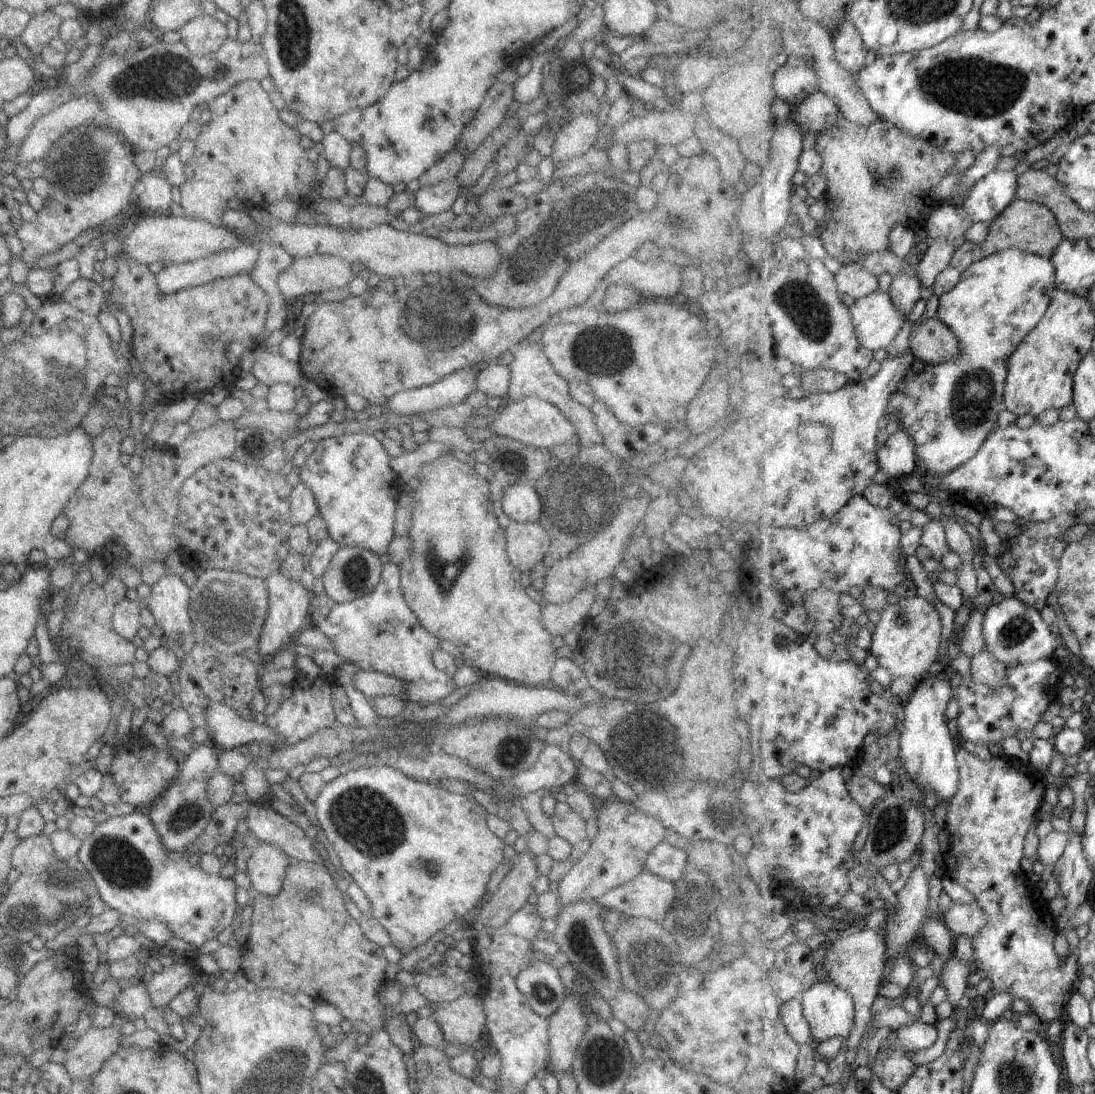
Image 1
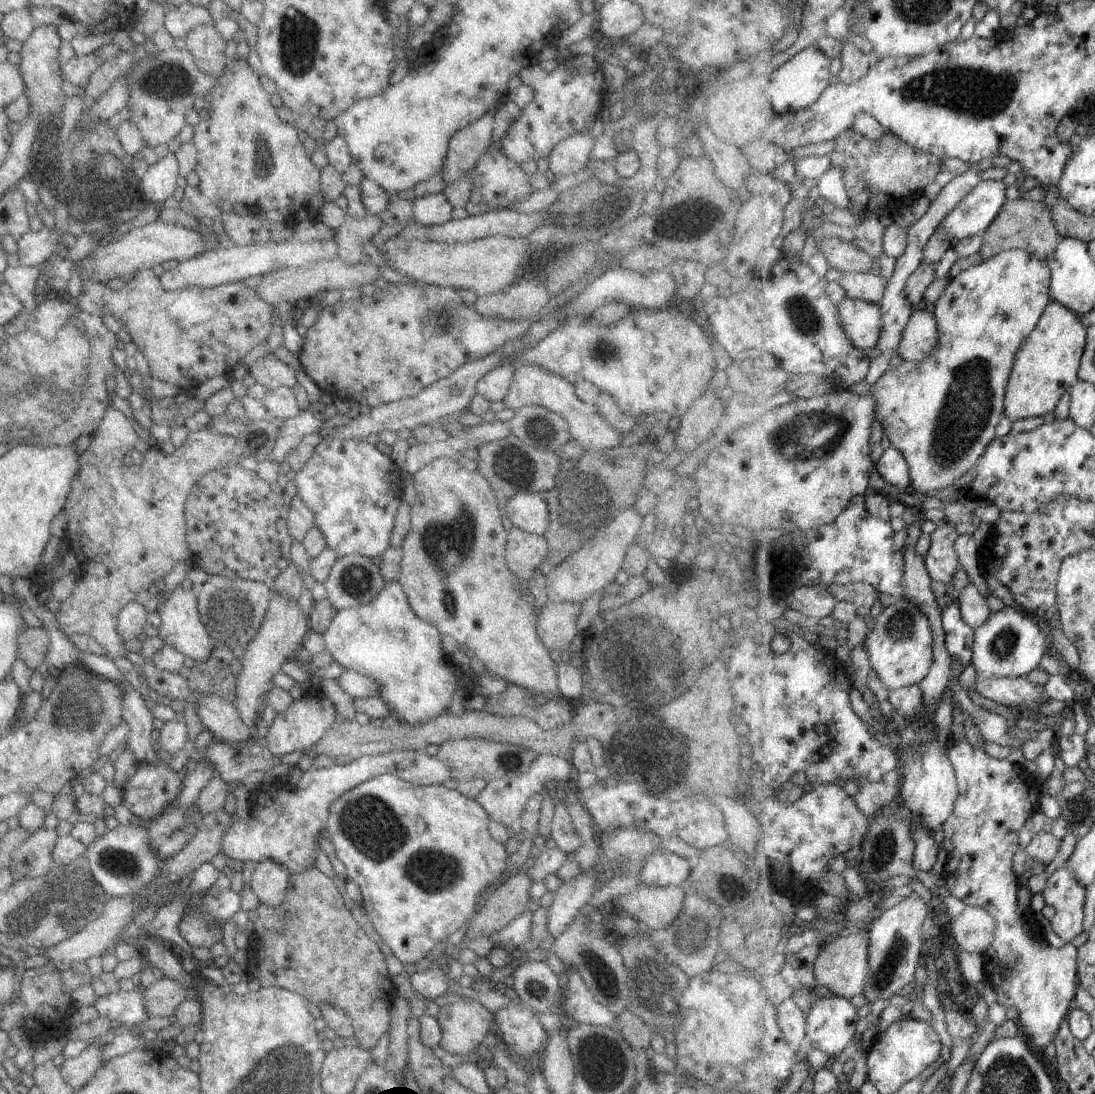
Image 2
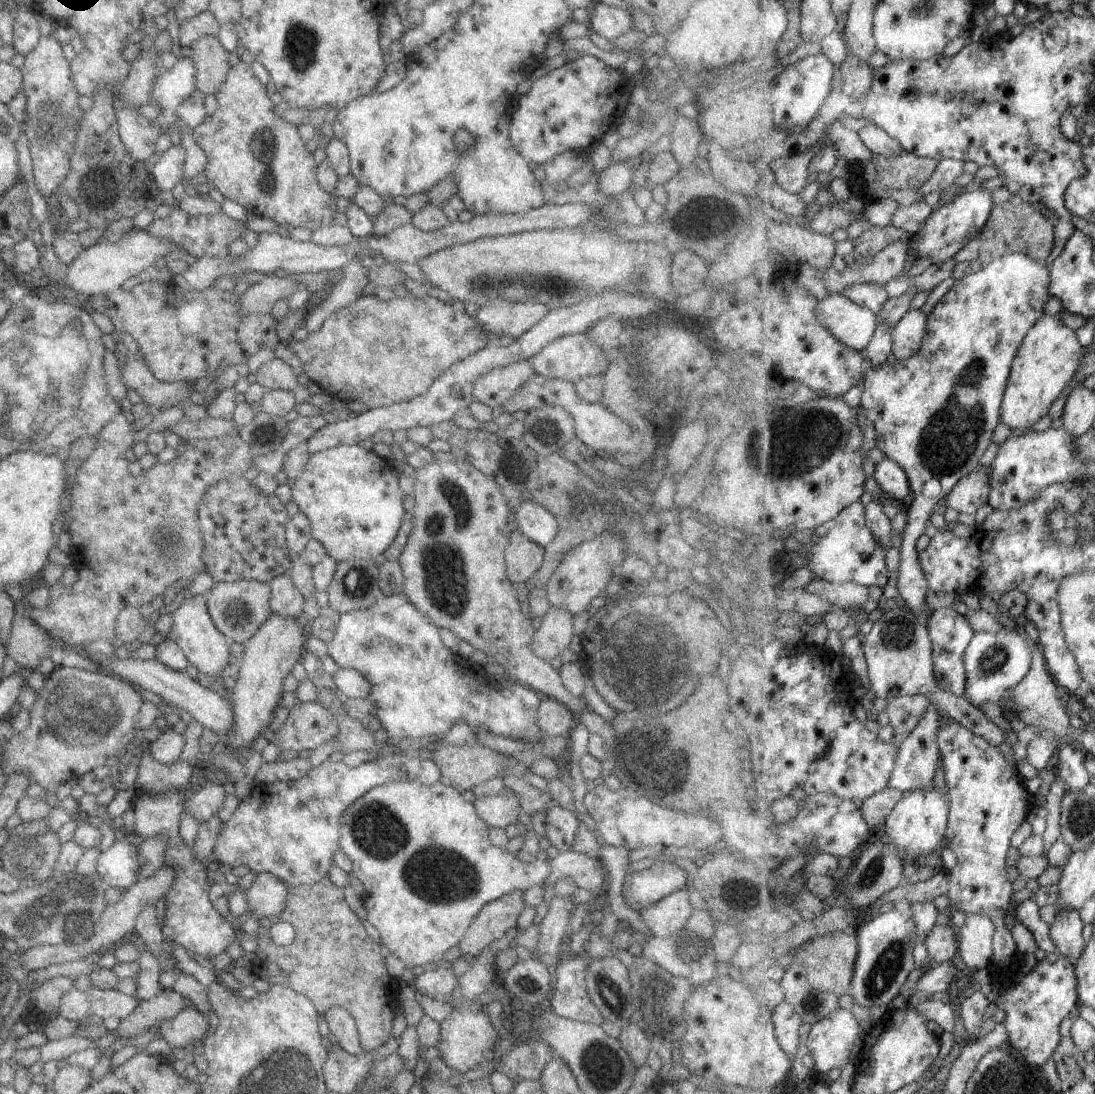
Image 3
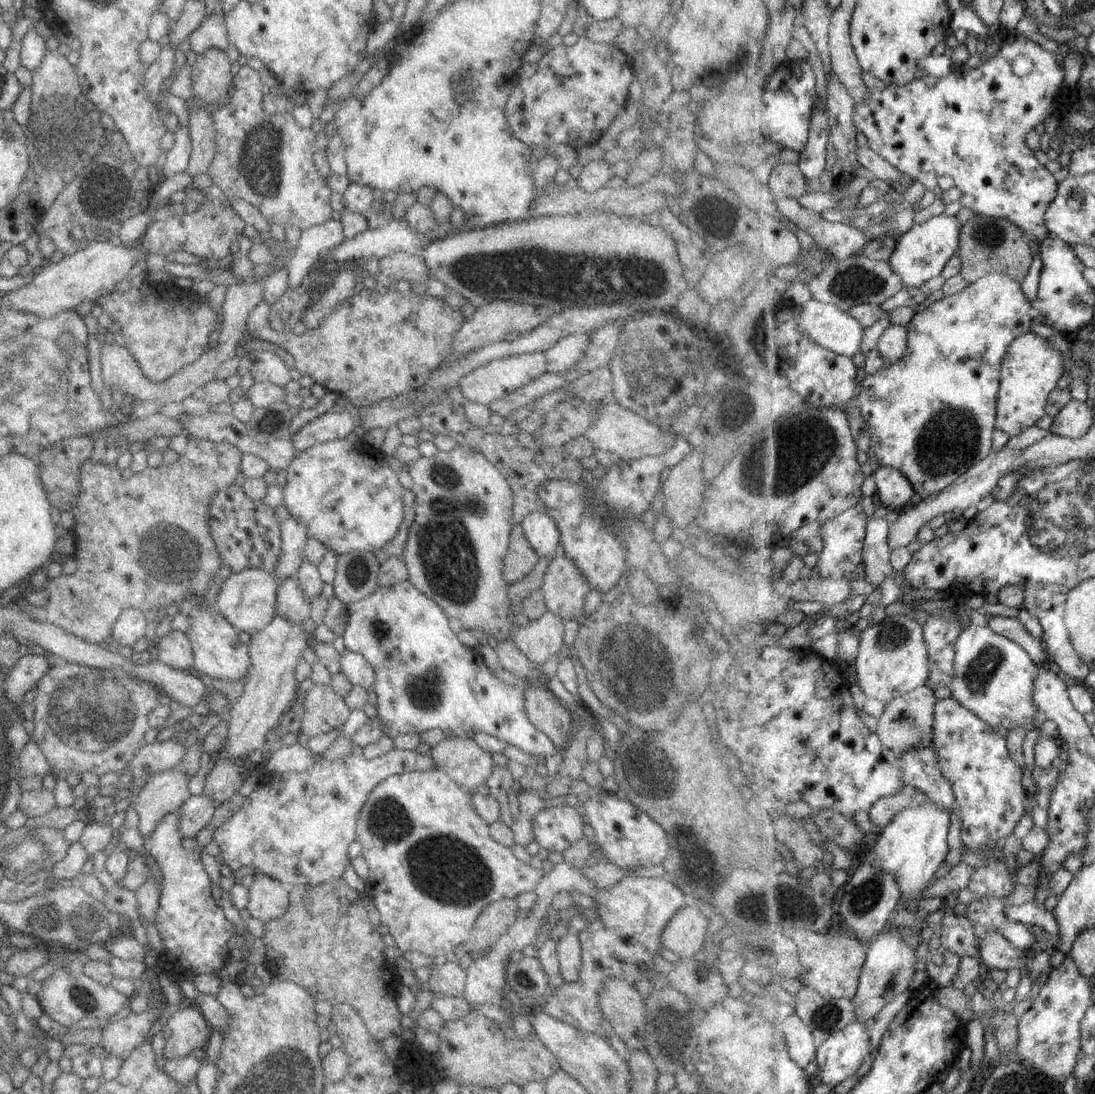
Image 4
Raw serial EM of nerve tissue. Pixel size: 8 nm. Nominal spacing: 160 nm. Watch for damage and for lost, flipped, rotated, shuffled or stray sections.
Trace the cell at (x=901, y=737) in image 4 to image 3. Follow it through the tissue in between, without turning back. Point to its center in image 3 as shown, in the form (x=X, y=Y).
(x=904, y=715)

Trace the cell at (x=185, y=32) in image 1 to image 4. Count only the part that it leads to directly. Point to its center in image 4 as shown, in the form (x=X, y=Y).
(x=211, y=71)

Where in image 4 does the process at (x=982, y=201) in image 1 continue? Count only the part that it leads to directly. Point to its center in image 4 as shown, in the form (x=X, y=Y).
(x=921, y=255)

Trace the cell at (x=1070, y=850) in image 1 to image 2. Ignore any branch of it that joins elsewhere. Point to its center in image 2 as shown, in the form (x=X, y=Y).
(x=1063, y=891)

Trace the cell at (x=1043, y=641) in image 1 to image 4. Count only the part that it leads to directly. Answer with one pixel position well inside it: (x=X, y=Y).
(x=996, y=680)

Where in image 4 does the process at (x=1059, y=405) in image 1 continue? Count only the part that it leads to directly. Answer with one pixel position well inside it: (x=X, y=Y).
(x=1032, y=369)

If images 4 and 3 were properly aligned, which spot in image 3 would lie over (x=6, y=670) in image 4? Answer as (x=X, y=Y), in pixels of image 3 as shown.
(x=0, y=669)

